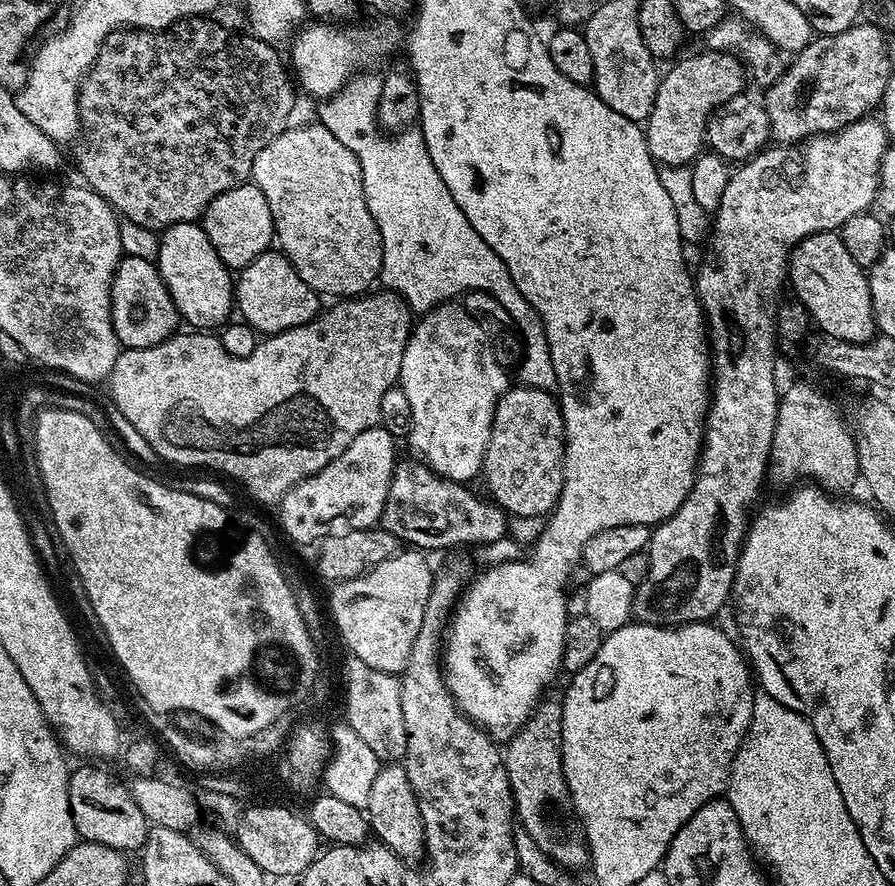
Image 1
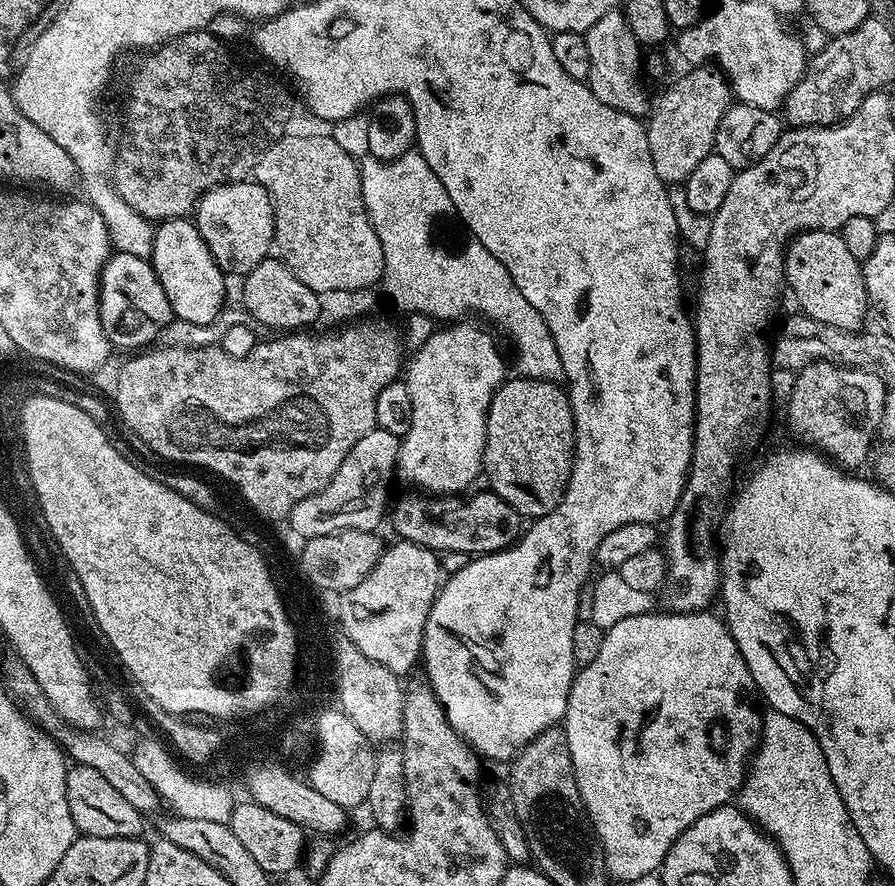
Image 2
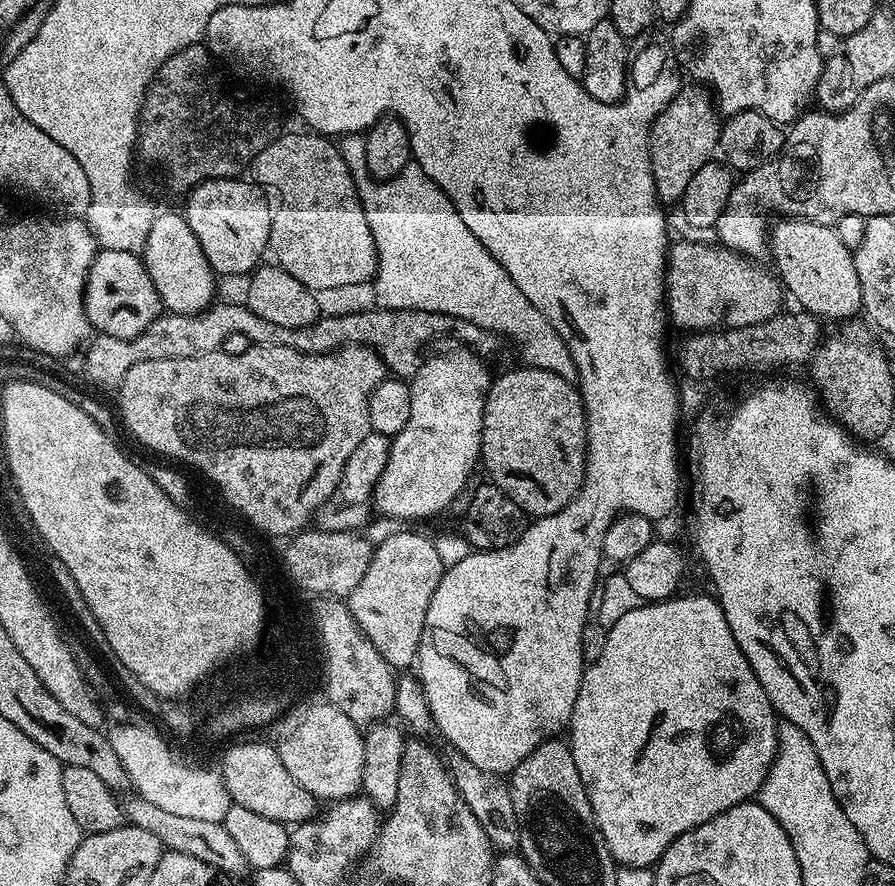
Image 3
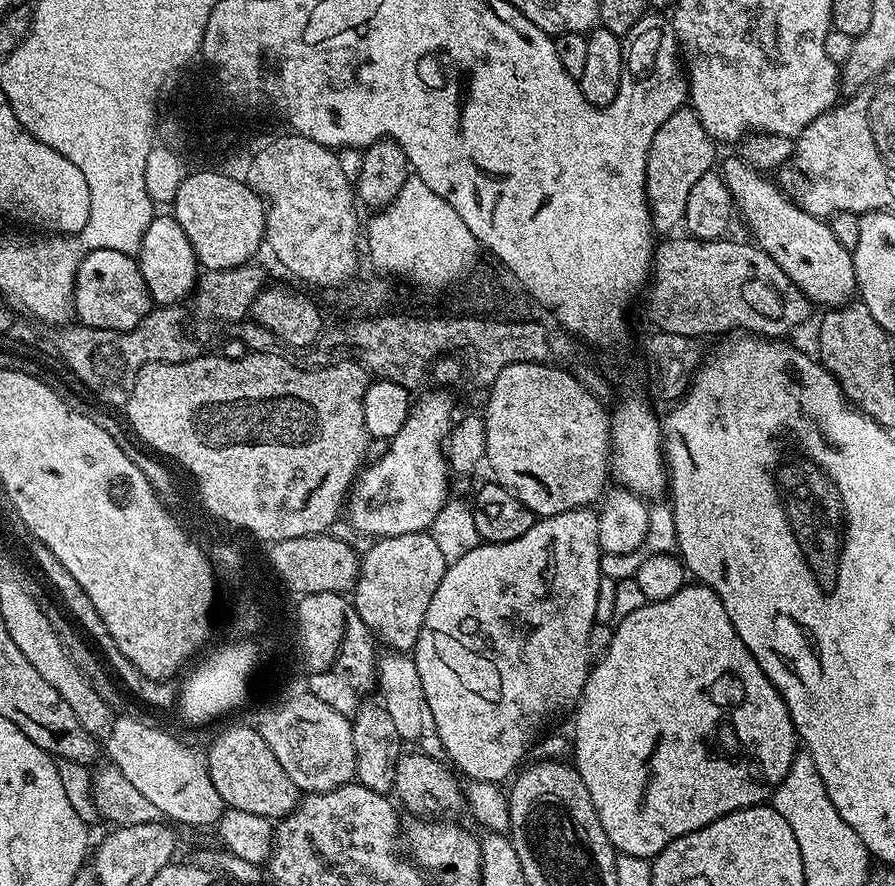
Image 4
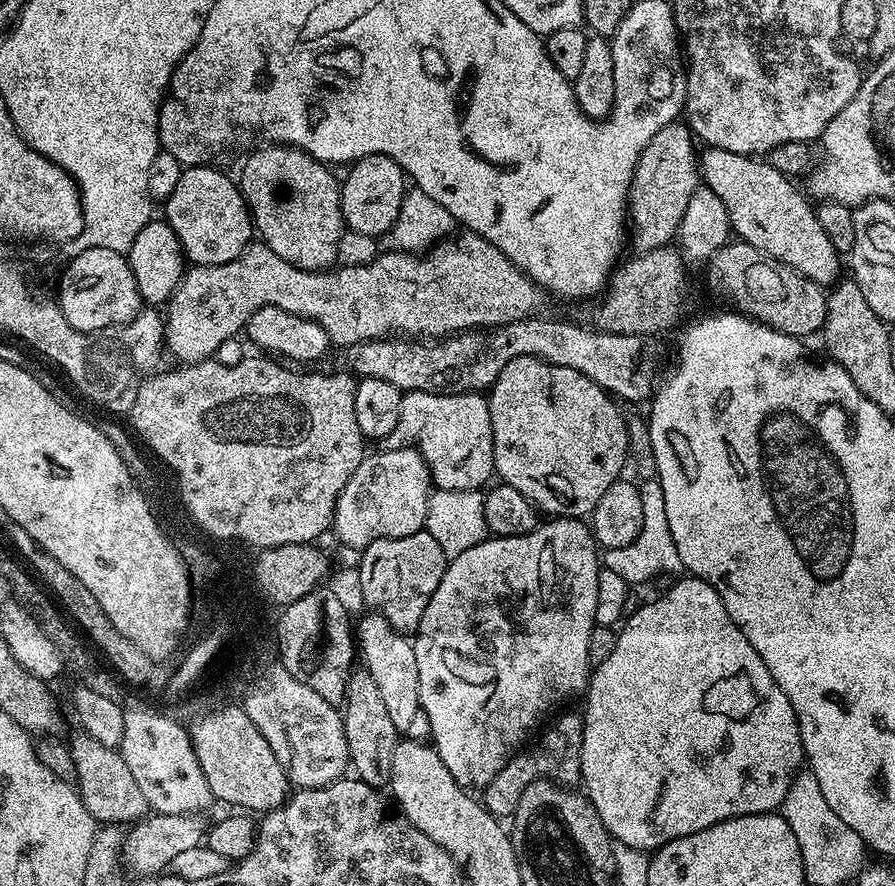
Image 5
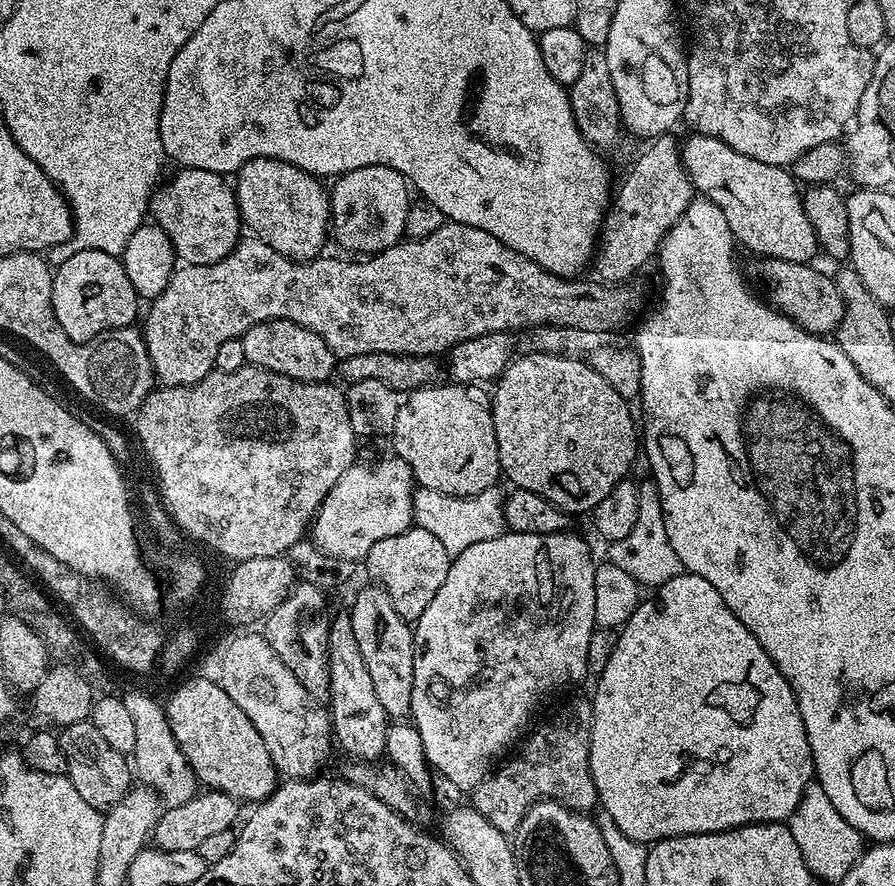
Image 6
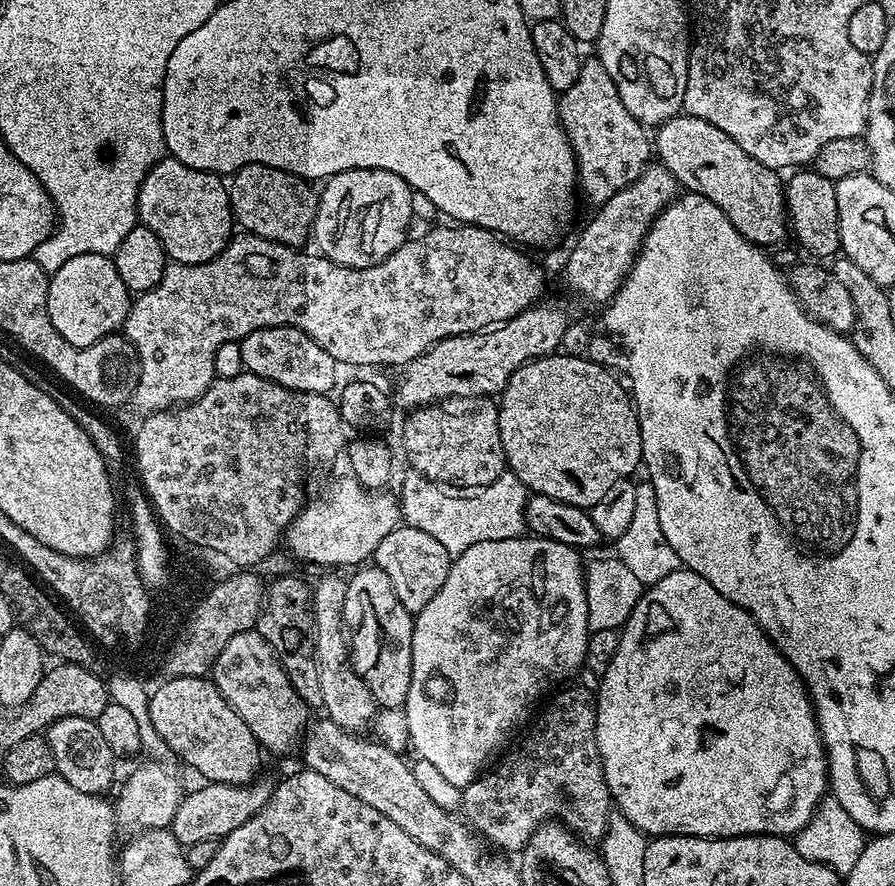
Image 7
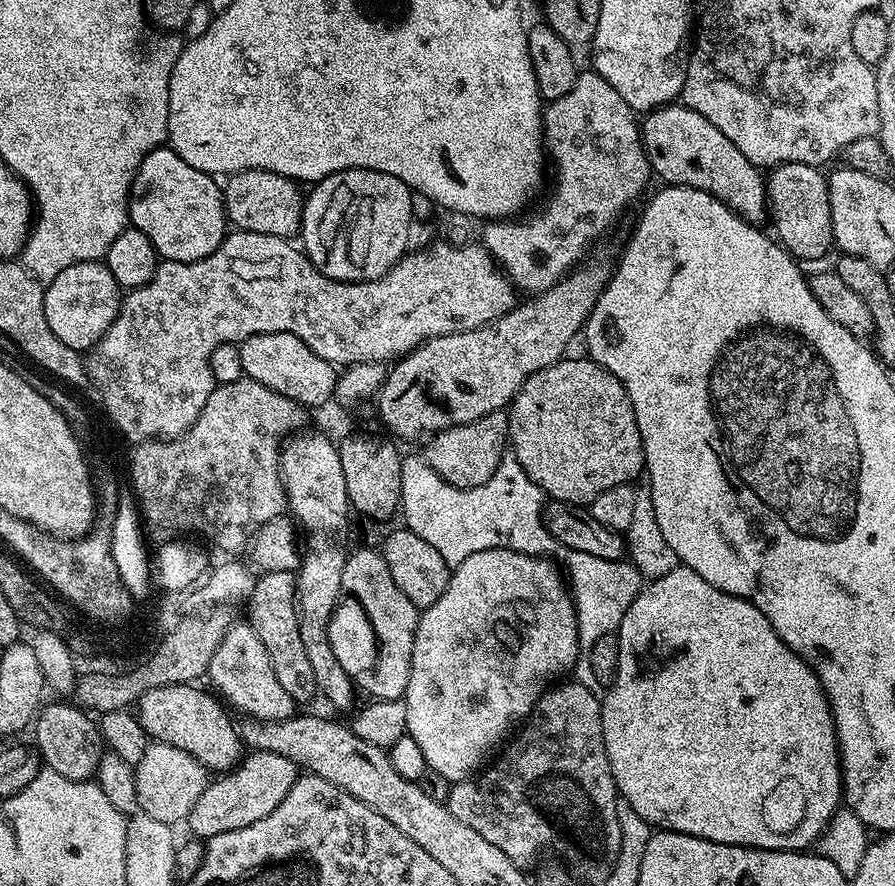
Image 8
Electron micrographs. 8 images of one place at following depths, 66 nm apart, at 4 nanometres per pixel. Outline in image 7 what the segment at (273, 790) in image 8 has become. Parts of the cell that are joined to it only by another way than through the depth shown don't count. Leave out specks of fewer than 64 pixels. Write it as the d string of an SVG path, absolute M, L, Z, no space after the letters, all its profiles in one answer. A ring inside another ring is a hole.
M256 778L251 784L214 784L201 783L201 788L196 788L192 793L181 795L178 810L174 810L174 818L170 825L171 837L176 839L181 846L194 842L206 842L224 839L242 822L250 822L254 814L258 814L268 804L274 787L273 781Z

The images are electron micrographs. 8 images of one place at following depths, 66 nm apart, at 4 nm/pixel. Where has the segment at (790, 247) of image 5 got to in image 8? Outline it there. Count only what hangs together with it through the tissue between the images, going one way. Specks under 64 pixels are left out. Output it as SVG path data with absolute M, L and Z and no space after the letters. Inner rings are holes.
M673 102L647 113L642 120L642 139L653 173L657 177L661 176L664 182L708 192L718 197L730 210L737 212L748 224L760 226L763 225L763 220L769 219L768 187L761 169L750 163L742 150L738 150L738 146L734 146L734 142L730 142L730 138L726 138L718 126L714 126L714 122L706 122L702 114L690 110L683 102Z

